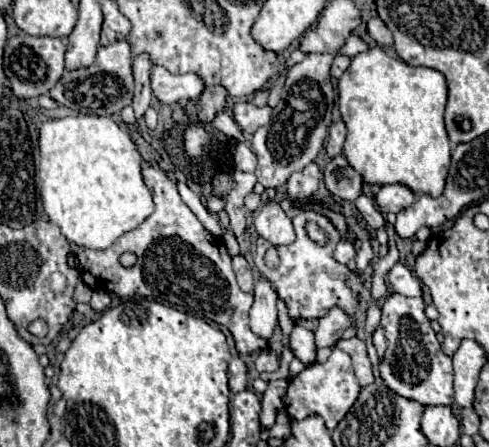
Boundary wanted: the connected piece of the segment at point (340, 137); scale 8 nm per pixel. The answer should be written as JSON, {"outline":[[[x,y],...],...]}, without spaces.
{"outline":[[[339,120],[335,122],[331,128],[329,128],[329,136],[327,136],[327,154],[333,158],[337,154],[341,154],[343,150],[343,142],[345,142],[345,134],[347,134],[347,128],[345,128],[345,122]]]}

